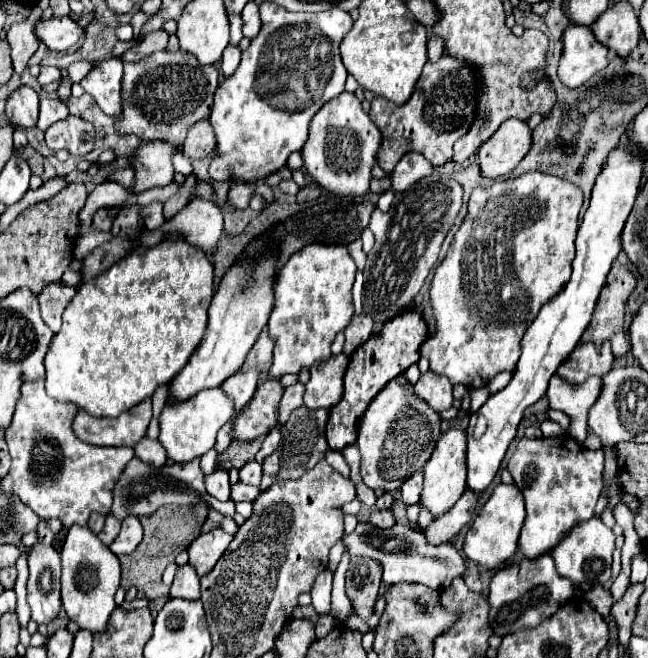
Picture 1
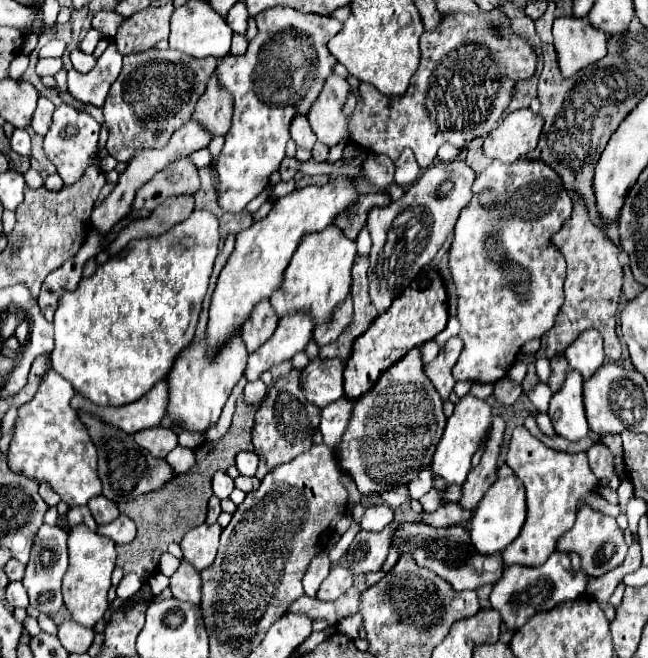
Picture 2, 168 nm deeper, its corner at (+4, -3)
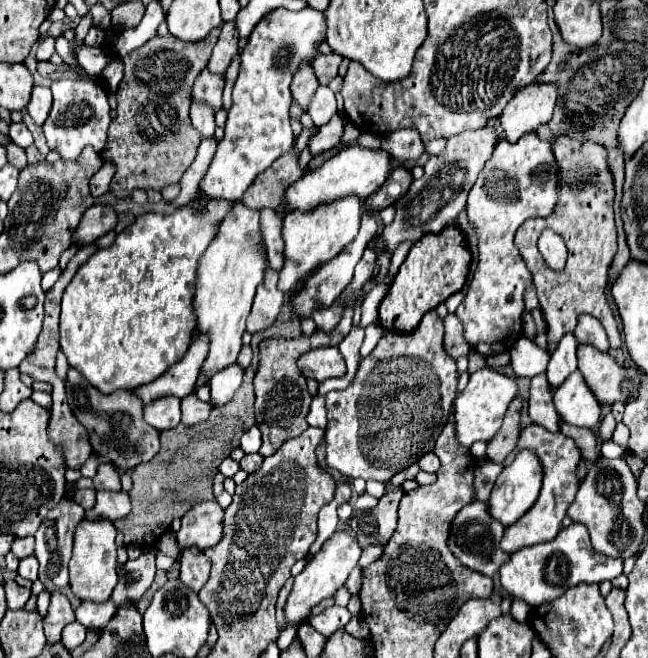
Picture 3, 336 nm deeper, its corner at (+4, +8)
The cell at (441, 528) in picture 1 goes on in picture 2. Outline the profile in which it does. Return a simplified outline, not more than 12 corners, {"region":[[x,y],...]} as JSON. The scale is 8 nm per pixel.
{"region":[[493,417],[493,431],[481,463],[469,471],[457,501],[475,511],[497,479],[505,419]]}

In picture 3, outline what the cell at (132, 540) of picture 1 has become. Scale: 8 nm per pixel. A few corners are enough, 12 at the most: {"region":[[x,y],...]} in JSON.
{"region":[[97,492],[85,518],[121,520],[131,512],[125,492]]}

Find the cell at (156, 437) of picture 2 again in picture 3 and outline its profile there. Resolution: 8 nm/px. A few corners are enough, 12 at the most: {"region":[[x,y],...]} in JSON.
{"region":[[157,398],[145,406],[145,422],[157,430],[175,428],[181,400]]}

